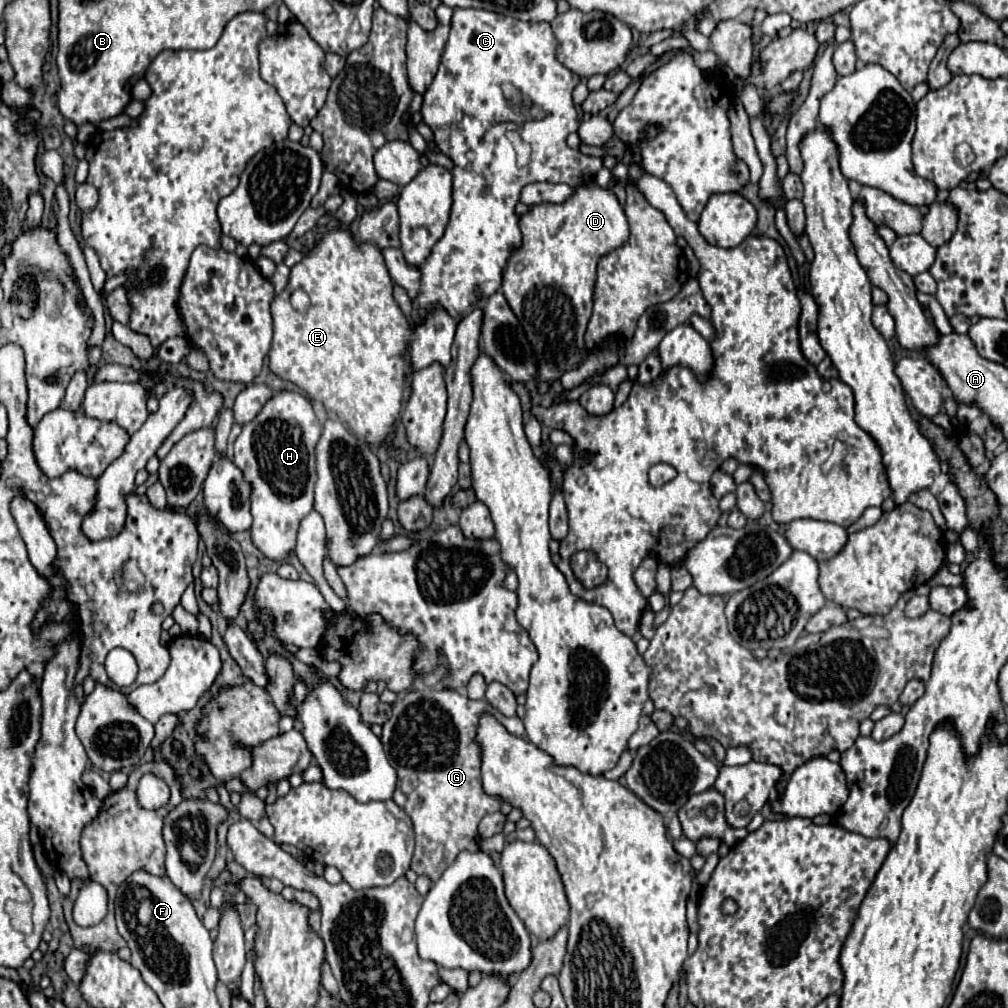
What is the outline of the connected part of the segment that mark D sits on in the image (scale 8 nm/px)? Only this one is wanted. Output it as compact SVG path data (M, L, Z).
M596 182L578 186L560 204L532 204L530 210L520 216L518 226L522 232L522 244L512 250L506 262L502 276L502 292L532 344L534 358L538 362L538 388L540 392L546 392L550 382L558 380L562 372L578 368L584 360L584 332L592 310L596 264L604 254L610 254L618 246L624 246L630 230L624 216L624 208L618 202L616 194L610 188L598 186Z

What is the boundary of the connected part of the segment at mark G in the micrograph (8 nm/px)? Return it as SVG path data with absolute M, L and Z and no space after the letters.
M426 688L410 690L404 696L400 696L392 704L392 718L382 726L380 740L384 744L384 752L388 754L390 764L398 772L394 802L412 818L416 834L416 850L410 868L416 874L426 874L428 878L432 878L432 882L436 882L442 876L442 872L454 862L454 858L462 850L478 850L478 822L482 820L482 816L500 810L500 800L488 796L482 790L480 782L480 750L478 744L474 742L474 734L478 718L484 712L494 714L512 734L518 736L524 734L524 724L518 716L506 718L498 714L498 710L494 710L490 704L470 700L454 690L426 690Z

